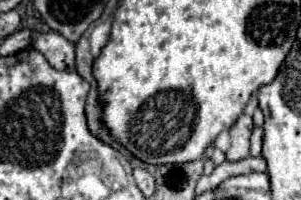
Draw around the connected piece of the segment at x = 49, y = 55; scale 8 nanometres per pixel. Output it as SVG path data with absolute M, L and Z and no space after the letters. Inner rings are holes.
M55 30L35 38L33 48L37 48L47 62L57 70L75 70L75 44L57 34Z

